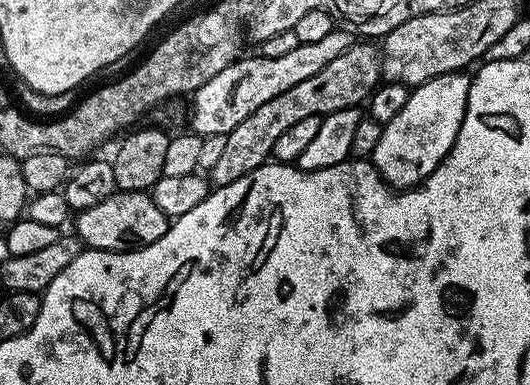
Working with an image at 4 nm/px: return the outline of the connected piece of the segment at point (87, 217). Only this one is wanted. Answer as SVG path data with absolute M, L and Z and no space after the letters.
M117 190L112 197L108 197L108 201L100 201L100 205L92 205L92 209L77 212L72 227L87 248L95 251L133 251L135 247L147 247L160 241L170 224L171 220L160 213L159 206L149 193Z

